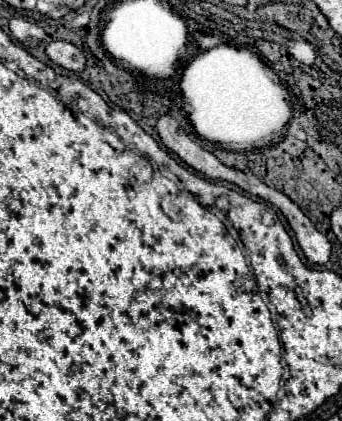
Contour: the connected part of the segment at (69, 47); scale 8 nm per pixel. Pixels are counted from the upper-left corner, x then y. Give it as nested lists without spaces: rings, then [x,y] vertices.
[[[54,40],[46,46],[46,54],[48,58],[58,64],[60,68],[64,70],[70,70],[70,72],[82,72],[84,70],[84,64],[86,64],[86,58],[82,54],[82,50],[78,50],[74,44],[70,42],[62,42],[62,40]]]

